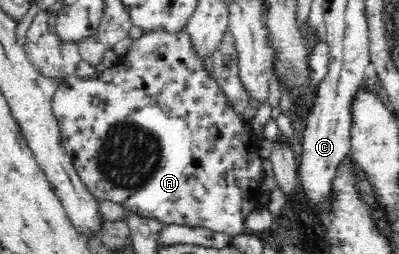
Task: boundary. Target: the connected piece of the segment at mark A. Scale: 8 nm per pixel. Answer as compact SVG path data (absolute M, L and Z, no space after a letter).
M186 27L174 32L169 32L169 30L144 32L139 39L132 41L126 54L109 69L106 76L80 78L77 74L69 75L55 90L52 112L57 118L60 136L67 154L71 156L73 167L97 200L113 200L124 206L125 210L135 211L141 217L158 219L163 224L201 226L232 237L247 231L245 217L253 211L258 211L259 207L263 207L266 203L266 201L261 201L261 191L255 191L261 187L259 183L263 177L263 167L261 167L263 160L255 157L255 171L249 169L253 167L253 147L249 147L253 130L245 123L243 116L231 106L223 88L219 86L219 82L209 70L207 61L197 54Z

